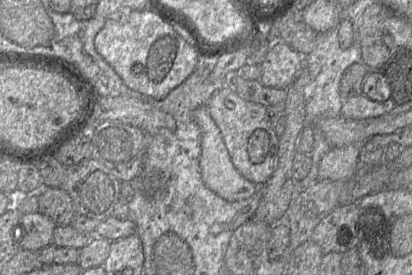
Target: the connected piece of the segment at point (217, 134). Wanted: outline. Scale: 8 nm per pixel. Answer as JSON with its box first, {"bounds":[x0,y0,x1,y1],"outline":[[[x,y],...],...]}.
{"bounds":[193,103,259,202],"outline":[[[207,103],[193,111],[193,120],[199,126],[202,134],[199,167],[204,184],[211,191],[227,201],[234,202],[251,197],[259,186],[244,178],[234,167],[222,134],[210,115]]]}

